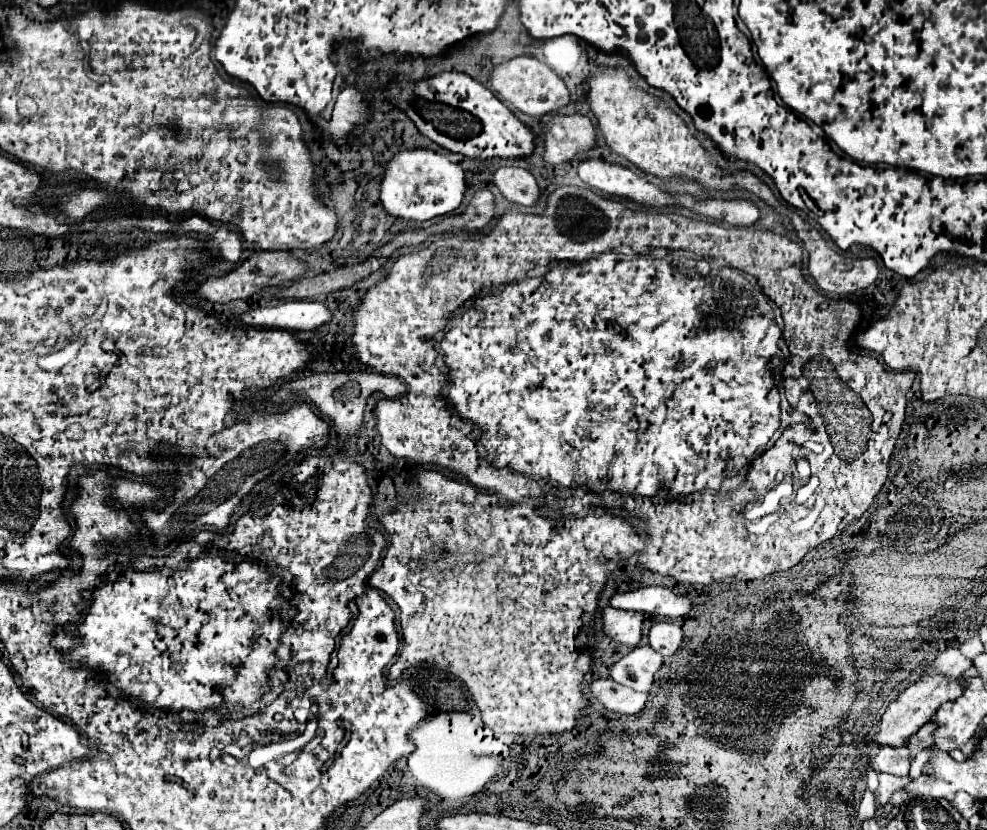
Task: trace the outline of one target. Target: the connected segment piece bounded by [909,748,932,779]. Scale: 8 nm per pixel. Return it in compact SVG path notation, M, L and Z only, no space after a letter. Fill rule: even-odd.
M926 748L919 752L914 760L911 762L911 767L909 771L909 777L911 779L916 779L921 776L923 771L923 766L931 758L932 750L931 748Z

